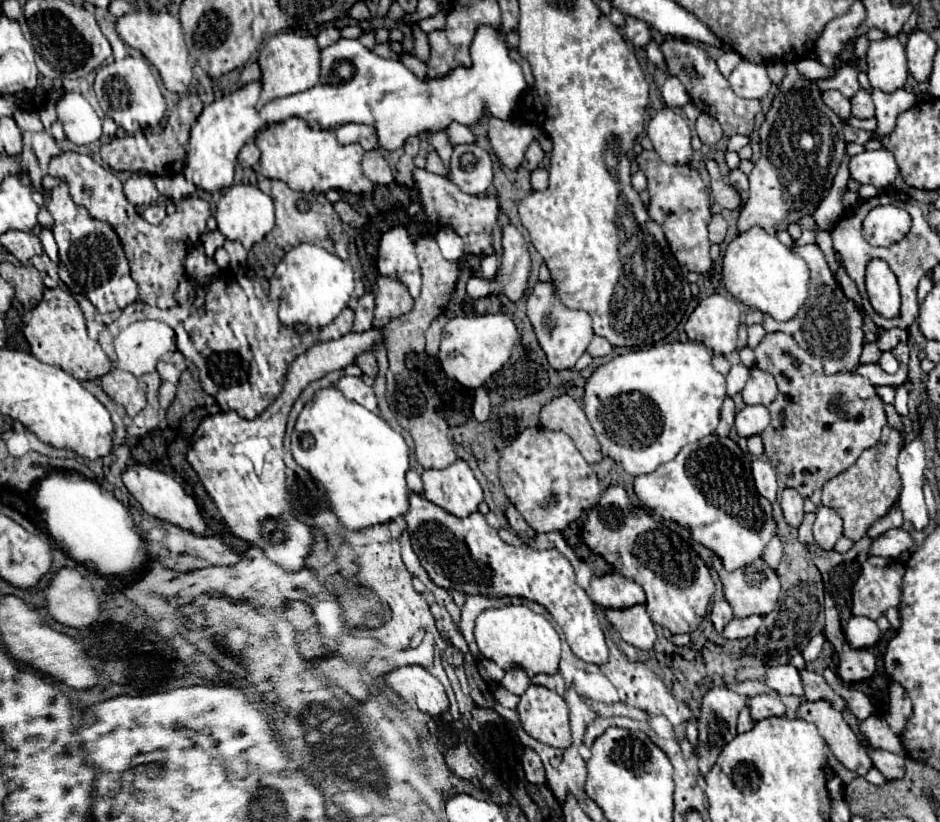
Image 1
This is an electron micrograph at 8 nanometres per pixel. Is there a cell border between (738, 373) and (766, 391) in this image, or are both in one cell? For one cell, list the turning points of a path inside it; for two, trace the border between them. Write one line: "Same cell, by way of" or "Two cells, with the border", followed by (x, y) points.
Two cells, with the border (741, 393), (741, 391), (744, 389), (744, 386), (746, 385), (746, 382), (748, 381), (748, 378), (750, 377), (751, 369)

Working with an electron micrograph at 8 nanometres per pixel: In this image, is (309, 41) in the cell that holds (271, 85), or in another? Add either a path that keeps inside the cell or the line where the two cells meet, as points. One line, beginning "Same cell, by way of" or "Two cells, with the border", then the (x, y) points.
Same cell, by way of (288, 49)

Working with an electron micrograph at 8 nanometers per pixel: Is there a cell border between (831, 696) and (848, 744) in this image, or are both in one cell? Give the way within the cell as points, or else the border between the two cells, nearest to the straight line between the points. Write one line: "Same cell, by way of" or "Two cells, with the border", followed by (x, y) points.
Two cells, with the border (803, 699), (810, 702), (824, 699), (831, 702), (832, 706), (842, 713), (844, 720), (850, 725), (850, 728), (860, 737)

